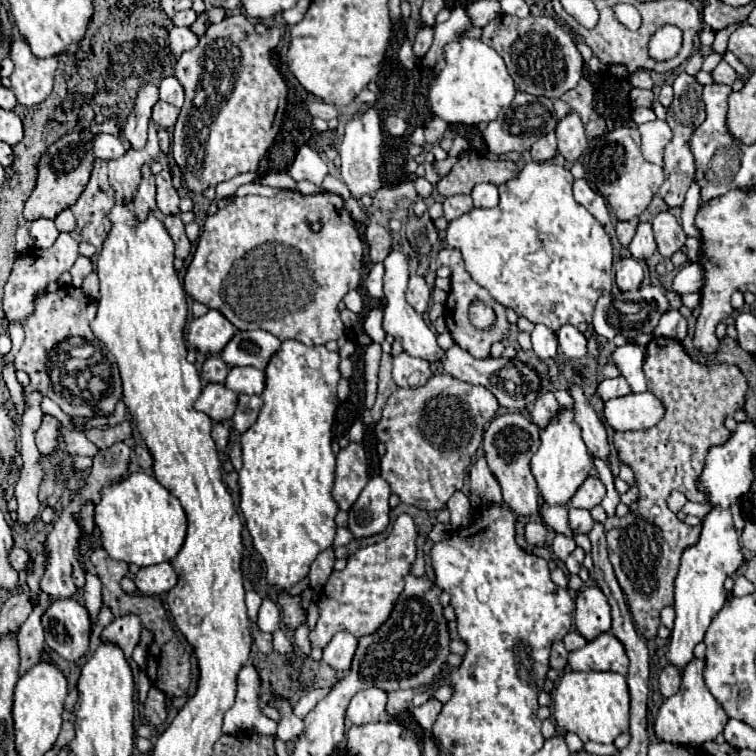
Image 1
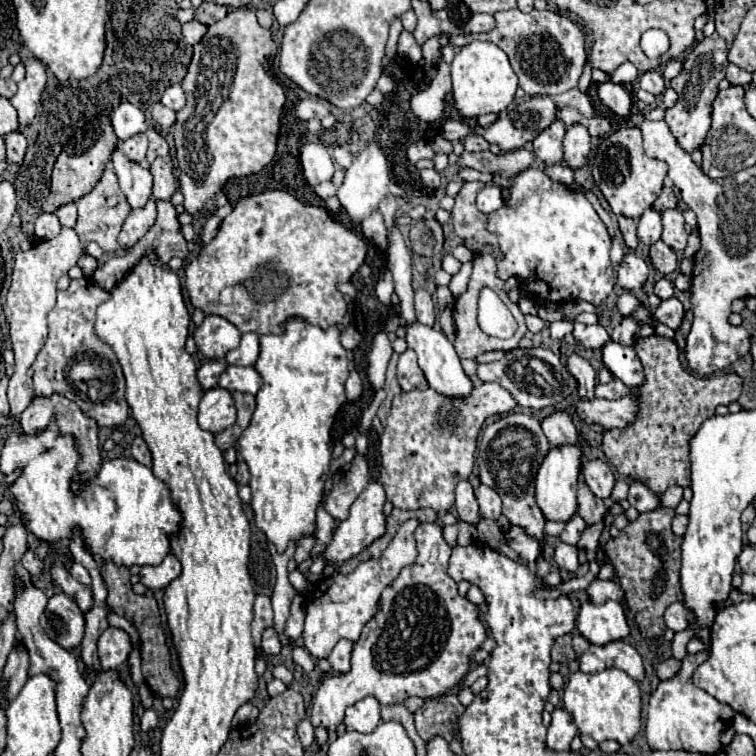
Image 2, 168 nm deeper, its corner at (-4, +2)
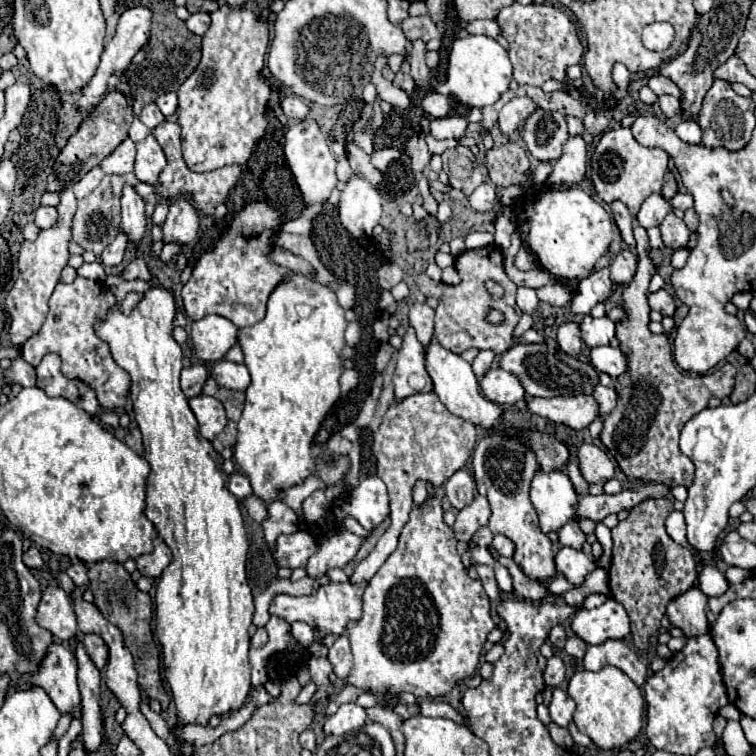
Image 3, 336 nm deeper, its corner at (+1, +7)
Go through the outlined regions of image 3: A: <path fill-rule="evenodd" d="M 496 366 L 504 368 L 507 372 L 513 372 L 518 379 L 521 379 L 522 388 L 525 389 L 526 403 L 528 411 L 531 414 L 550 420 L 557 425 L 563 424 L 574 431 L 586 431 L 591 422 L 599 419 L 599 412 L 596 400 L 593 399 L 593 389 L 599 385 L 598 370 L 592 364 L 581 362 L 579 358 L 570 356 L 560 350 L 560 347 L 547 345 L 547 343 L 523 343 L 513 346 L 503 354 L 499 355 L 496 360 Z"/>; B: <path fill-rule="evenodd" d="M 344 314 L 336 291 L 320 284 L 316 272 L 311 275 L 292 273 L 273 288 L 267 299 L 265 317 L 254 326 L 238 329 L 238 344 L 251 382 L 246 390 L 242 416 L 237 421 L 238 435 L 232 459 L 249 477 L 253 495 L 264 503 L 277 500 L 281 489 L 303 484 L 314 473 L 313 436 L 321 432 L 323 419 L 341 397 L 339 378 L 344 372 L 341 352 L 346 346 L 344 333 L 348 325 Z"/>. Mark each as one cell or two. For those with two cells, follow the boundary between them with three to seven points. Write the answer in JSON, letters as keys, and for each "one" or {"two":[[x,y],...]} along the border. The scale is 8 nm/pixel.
{"A":{"two":[[591,395],[578,393],[575,395],[556,395],[553,397],[526,397]]},"B":"one"}

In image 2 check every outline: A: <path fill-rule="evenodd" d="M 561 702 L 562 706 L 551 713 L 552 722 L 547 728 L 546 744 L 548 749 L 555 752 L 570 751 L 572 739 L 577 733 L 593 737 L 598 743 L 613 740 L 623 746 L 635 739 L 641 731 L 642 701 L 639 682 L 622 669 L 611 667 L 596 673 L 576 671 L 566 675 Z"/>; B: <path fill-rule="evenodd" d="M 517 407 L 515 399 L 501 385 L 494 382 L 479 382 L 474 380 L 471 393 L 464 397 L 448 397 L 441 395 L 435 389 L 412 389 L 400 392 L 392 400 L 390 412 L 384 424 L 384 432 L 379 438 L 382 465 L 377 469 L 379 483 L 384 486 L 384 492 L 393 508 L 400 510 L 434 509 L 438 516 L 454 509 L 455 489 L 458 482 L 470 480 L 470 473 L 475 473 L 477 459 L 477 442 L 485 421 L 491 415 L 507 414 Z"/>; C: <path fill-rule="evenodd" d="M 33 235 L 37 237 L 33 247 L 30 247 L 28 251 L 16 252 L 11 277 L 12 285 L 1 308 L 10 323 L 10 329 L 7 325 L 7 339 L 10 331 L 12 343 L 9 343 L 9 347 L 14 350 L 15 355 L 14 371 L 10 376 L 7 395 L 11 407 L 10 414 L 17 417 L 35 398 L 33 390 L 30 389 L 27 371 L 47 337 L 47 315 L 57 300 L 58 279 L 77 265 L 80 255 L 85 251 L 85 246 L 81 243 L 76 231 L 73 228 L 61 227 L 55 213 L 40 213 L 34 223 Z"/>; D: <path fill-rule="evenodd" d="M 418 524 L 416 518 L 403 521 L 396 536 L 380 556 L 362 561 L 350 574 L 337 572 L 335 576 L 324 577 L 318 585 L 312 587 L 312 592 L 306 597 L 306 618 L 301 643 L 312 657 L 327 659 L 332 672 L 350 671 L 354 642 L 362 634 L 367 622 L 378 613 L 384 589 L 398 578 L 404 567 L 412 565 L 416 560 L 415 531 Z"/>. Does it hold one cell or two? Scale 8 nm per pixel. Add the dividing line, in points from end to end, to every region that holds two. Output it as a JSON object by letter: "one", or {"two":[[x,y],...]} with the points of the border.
{"A":{"two":[[562,706],[570,715],[572,722],[577,728],[575,730],[577,732]]},"B":"one","C":{"two":[[63,227],[56,236],[37,240]]},"D":{"two":[[353,642],[346,638],[340,639],[324,657]]}}

